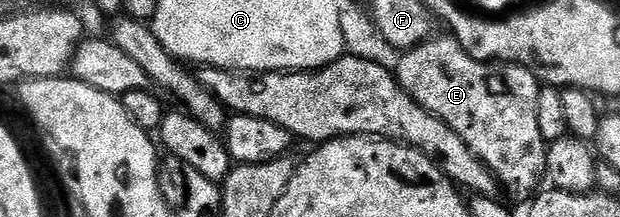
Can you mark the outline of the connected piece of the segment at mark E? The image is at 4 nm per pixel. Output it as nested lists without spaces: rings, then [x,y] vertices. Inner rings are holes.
[[[453,36],[438,37],[427,38],[399,57],[398,83],[414,102],[444,120],[472,148],[474,155],[498,177],[505,193],[507,190],[514,198],[529,199],[546,178],[548,144],[540,136],[536,117],[538,77],[517,62],[481,62],[468,56]]]

